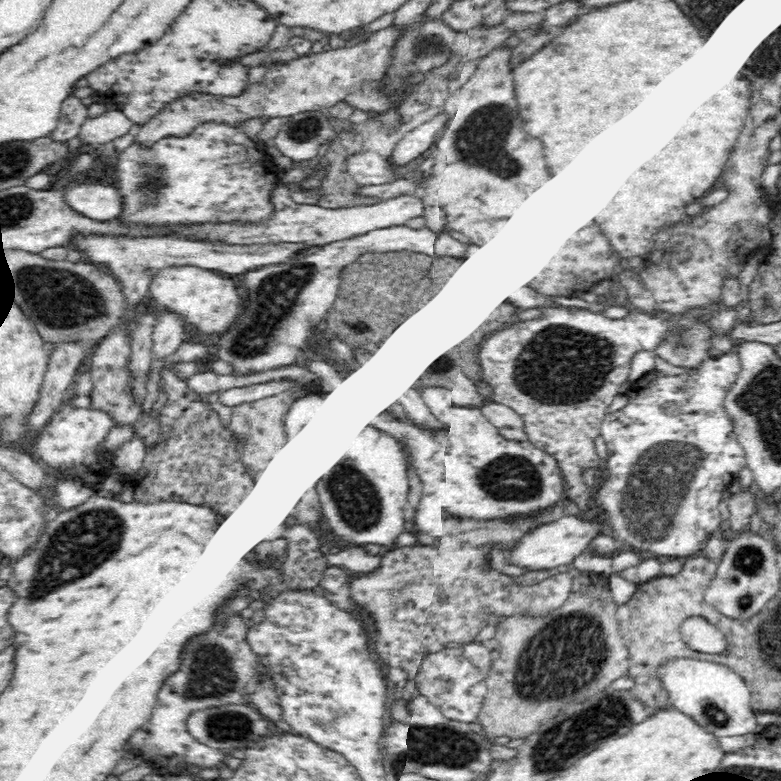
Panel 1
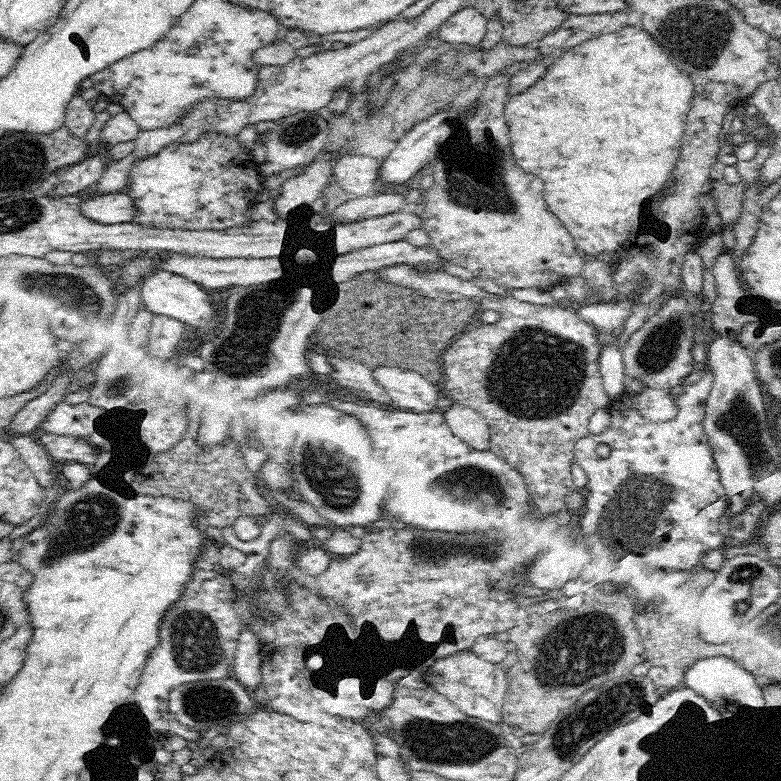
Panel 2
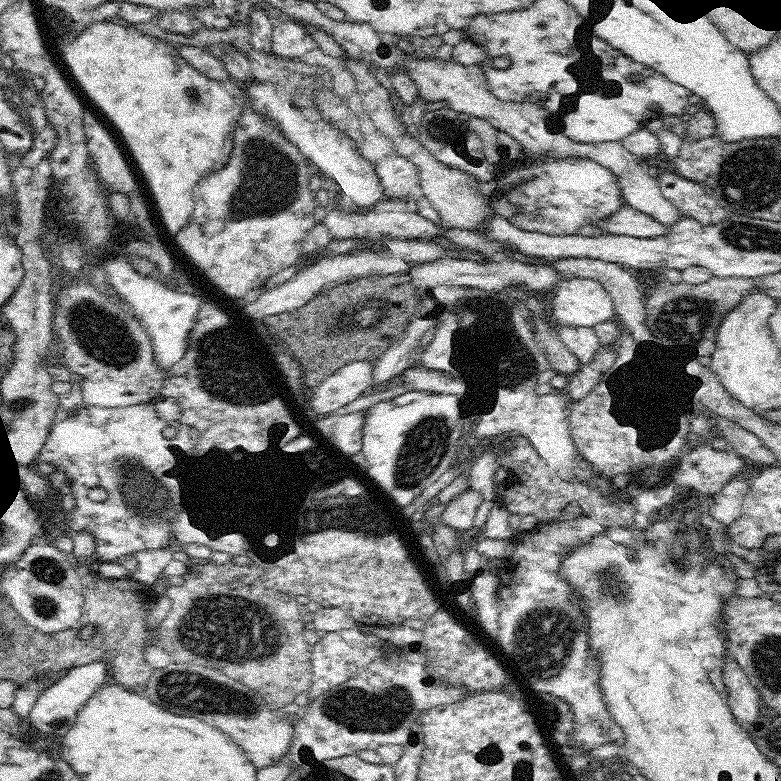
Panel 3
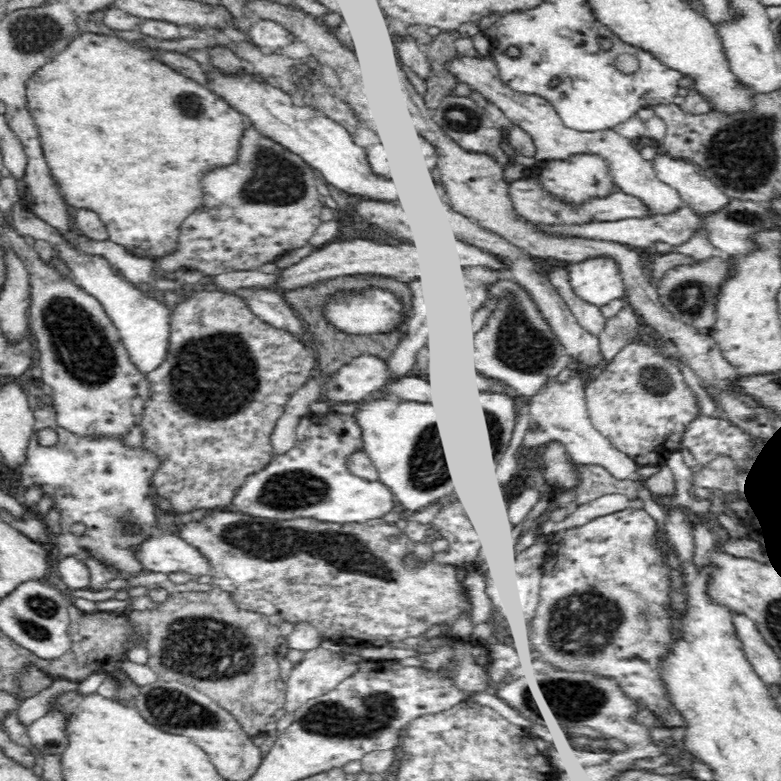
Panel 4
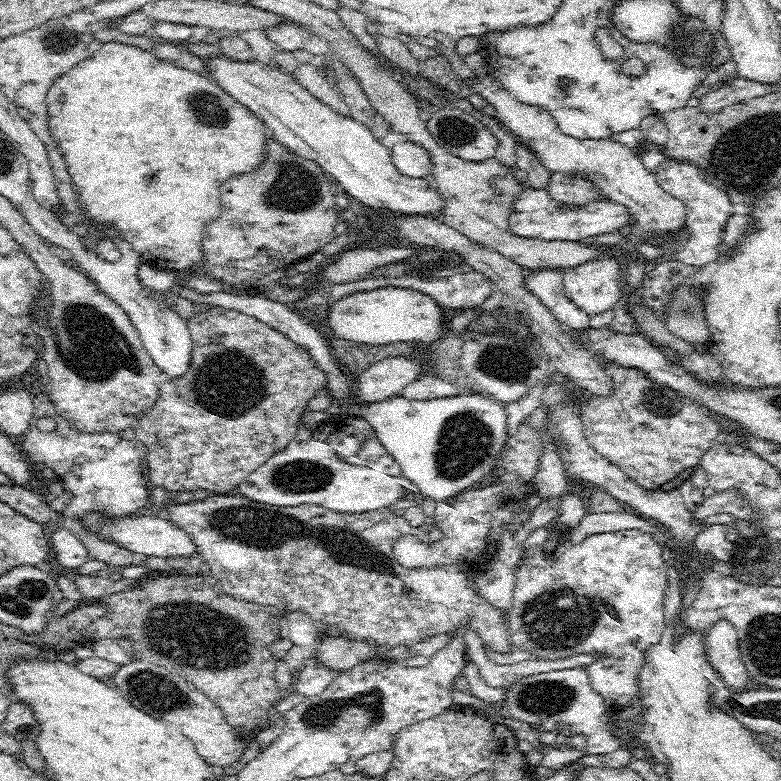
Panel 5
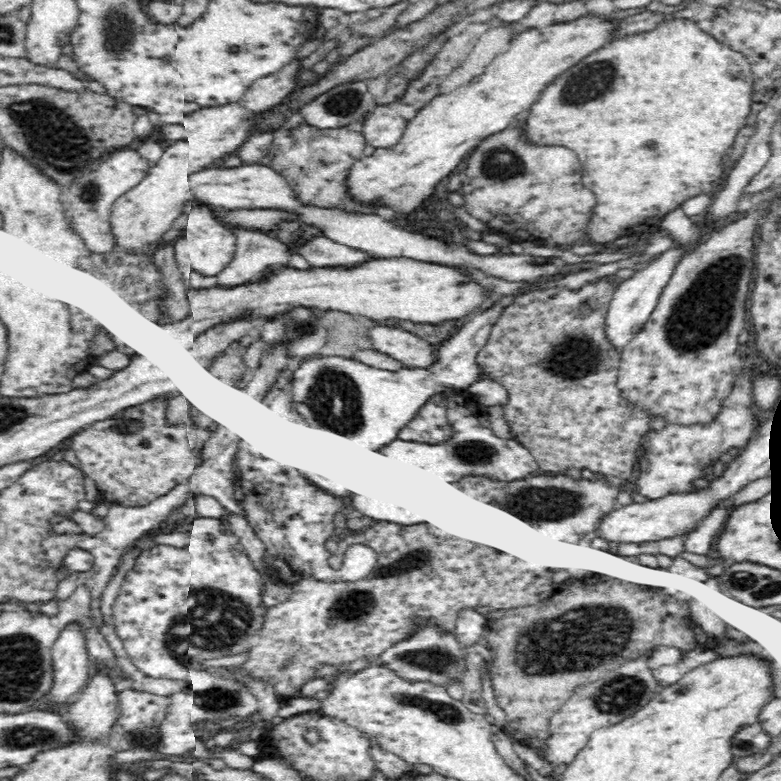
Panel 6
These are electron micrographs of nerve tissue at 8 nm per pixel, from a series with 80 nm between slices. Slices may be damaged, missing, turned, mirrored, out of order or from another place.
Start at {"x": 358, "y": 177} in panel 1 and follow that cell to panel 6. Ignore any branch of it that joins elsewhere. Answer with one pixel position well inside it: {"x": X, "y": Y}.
{"x": 384, "y": 127}

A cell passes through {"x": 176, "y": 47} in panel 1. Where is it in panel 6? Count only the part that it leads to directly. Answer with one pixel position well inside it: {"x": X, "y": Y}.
{"x": 237, "y": 40}

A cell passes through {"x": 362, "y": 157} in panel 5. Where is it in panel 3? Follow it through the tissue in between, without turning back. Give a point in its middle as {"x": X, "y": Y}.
{"x": 333, "y": 158}

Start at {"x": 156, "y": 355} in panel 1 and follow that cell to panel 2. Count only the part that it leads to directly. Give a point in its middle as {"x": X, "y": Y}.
{"x": 164, "y": 332}

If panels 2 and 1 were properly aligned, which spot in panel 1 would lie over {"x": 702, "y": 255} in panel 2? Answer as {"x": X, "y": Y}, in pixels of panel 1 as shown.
{"x": 745, "y": 264}

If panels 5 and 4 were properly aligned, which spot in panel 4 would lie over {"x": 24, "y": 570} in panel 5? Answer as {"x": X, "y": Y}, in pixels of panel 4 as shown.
{"x": 31, "y": 592}

